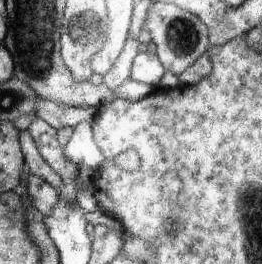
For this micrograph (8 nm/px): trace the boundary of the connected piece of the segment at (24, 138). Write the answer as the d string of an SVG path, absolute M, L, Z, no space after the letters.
M28 130L19 131L19 144L21 146L21 152L24 154L24 162L29 174L45 180L45 182L48 182L58 191L63 186L63 179L43 160Z

